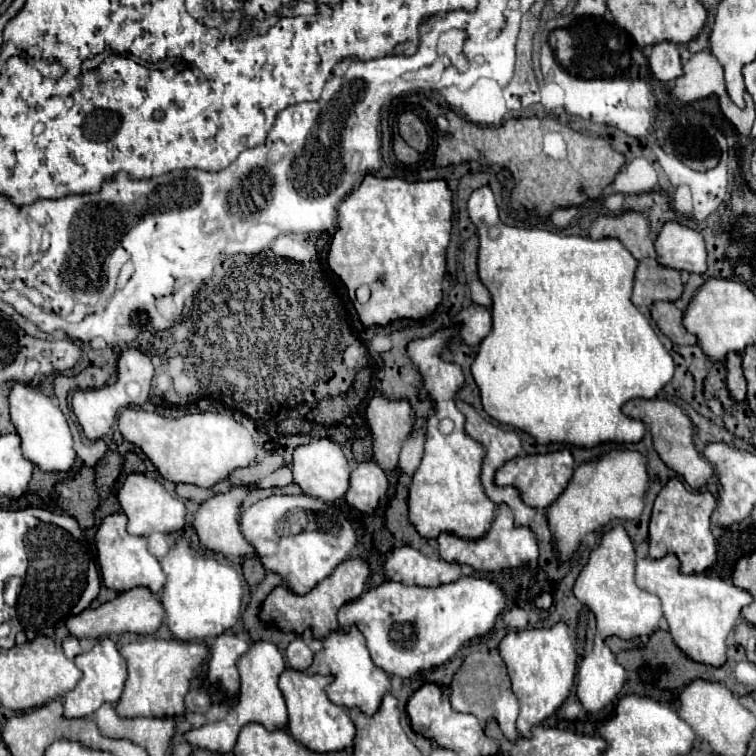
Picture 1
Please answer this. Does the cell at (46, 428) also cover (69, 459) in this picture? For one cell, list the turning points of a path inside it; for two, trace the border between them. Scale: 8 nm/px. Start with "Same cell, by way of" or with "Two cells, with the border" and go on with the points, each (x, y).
Same cell, by way of (54, 443)

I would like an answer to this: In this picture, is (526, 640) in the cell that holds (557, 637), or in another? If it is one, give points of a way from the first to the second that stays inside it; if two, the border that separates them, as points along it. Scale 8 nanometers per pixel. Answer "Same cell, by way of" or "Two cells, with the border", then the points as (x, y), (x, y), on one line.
Same cell, by way of (546, 633)

